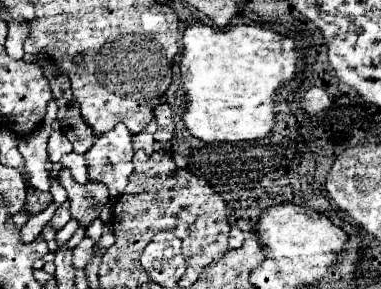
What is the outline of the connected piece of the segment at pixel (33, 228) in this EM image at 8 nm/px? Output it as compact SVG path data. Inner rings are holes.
M52 201L42 213L36 213L36 215L32 215L30 219L28 219L28 223L22 227L22 241L24 243L30 243L30 241L34 241L34 237L44 229L44 225L48 223L48 219L52 217L52 213L56 211L56 203Z

